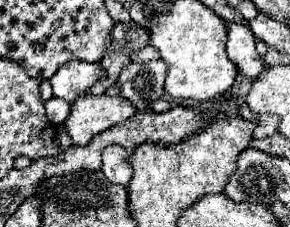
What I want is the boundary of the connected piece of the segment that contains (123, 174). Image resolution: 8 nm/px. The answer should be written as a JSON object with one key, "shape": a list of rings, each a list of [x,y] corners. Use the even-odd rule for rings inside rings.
{"shape":[[[110,145],[104,149],[102,171],[108,177],[108,181],[118,183],[118,185],[128,185],[128,181],[132,177],[132,169],[126,161],[126,155],[128,155],[128,151],[122,149],[120,145]]]}

